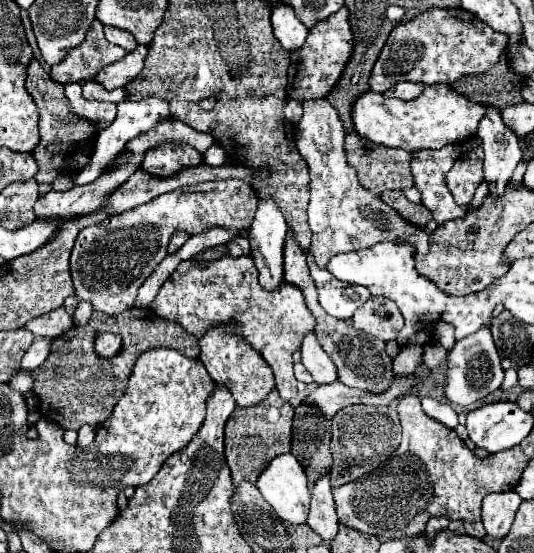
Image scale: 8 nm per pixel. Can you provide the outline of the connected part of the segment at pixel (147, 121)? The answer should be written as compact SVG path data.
M145 97L141 101L123 101L117 105L117 117L115 121L103 129L99 135L97 135L97 141L95 141L95 149L93 149L93 155L91 155L91 165L87 165L81 173L77 173L73 177L73 183L75 185L85 185L85 183L91 183L99 177L101 169L127 145L129 139L141 135L141 133L147 133L149 129L153 129L159 121L165 121L169 119L171 113L169 113L169 101L165 101L163 97Z

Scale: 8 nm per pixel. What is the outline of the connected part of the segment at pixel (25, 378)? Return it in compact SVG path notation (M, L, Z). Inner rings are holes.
M19 371L11 381L9 385L13 385L13 389L17 389L19 393L27 393L33 389L33 373L31 371Z

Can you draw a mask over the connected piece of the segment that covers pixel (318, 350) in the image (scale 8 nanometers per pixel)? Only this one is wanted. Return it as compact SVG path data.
M309 333L309 337L305 337L305 341L301 345L301 353L303 353L301 361L313 375L315 383L325 385L325 383L337 381L337 377L339 377L337 367L335 367L333 359L323 351L319 341L315 339L315 333Z

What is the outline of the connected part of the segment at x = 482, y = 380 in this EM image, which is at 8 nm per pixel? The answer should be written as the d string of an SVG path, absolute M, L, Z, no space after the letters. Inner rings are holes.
M479 329L477 333L461 339L455 343L455 347L449 351L449 365L447 365L447 383L445 383L445 395L451 403L457 403L461 407L467 407L475 403L477 399L493 393L503 383L503 367L499 351L493 343L489 329Z

